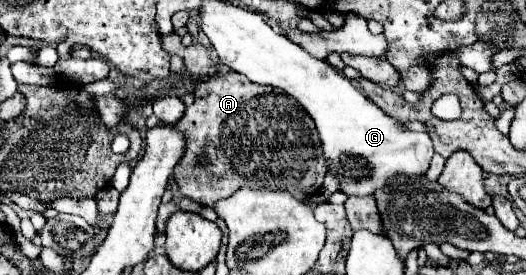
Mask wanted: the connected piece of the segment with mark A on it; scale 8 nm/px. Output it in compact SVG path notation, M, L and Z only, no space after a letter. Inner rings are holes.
M235 71L221 73L213 79L199 81L194 88L193 105L185 109L185 115L175 123L175 131L185 135L187 147L183 159L175 165L173 181L179 191L203 207L215 207L217 201L231 197L241 187L251 189L281 189L295 195L299 201L321 191L321 183L327 171L325 157L321 153L317 129L305 109L289 95L275 87L251 83L245 75ZM207 155L209 163L205 167L195 167L199 157Z

